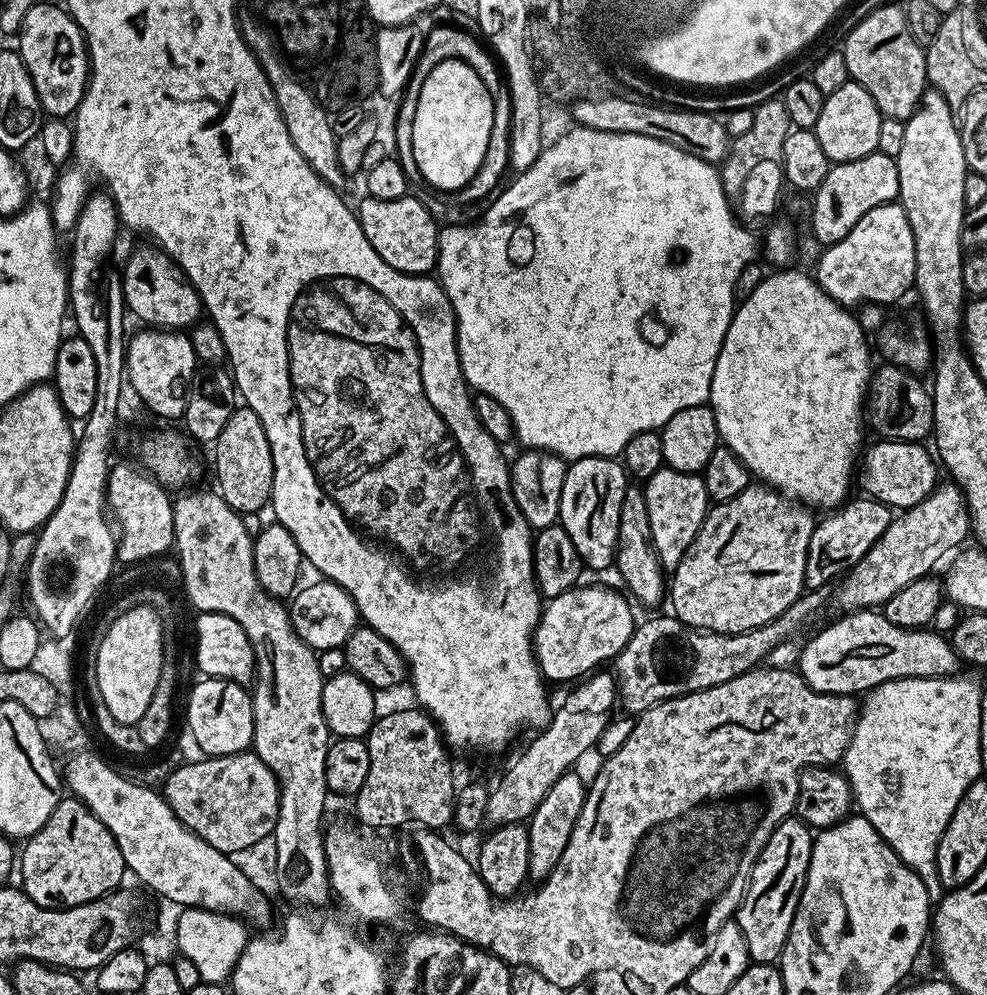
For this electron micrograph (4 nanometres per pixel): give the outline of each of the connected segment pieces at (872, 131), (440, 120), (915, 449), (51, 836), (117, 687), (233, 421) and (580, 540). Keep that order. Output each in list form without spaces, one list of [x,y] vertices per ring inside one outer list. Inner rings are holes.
[[[849,78],[845,84],[838,86],[834,94],[824,98],[822,114],[814,129],[822,150],[826,150],[826,158],[832,164],[854,162],[858,158],[866,158],[866,154],[878,149],[878,133],[884,117],[881,116],[874,98],[870,98],[870,90],[862,87],[857,80]]]
[[[464,60],[438,62],[422,84],[414,110],[413,158],[419,179],[447,194],[466,187],[482,166],[492,126],[492,96],[479,74]]]
[[[883,438],[875,441],[877,444],[872,449],[865,451],[862,456],[862,464],[864,468],[864,484],[868,487],[867,495],[878,503],[886,504],[892,510],[903,510],[918,506],[918,502],[922,502],[930,493],[938,486],[936,480],[936,468],[938,472],[938,464],[934,459],[933,453],[927,452],[923,443],[912,443],[910,441],[886,440]]]
[[[62,798],[58,806],[54,806],[54,814],[46,818],[46,826],[33,836],[23,841],[24,853],[18,856],[18,876],[22,891],[31,900],[38,902],[43,908],[73,908],[89,904],[100,896],[107,896],[121,887],[120,879],[126,876],[122,850],[118,850],[118,842],[114,842],[114,834],[98,822],[98,818],[89,808],[75,798]]]
[[[146,603],[126,610],[101,636],[101,645],[95,648],[94,667],[102,700],[118,722],[135,725],[146,714],[150,698],[154,698],[158,678],[162,674],[163,632],[159,616]]]
[[[247,406],[237,407],[230,414],[222,434],[214,442],[216,448],[216,484],[221,498],[236,512],[260,512],[269,507],[274,486],[274,458],[270,442],[266,442],[266,430],[258,422],[258,414]]]
[[[583,456],[581,460],[573,460],[568,464],[568,473],[562,482],[562,502],[560,503],[559,527],[570,534],[570,542],[574,542],[574,550],[578,550],[580,563],[585,569],[593,568],[600,572],[603,568],[611,569],[616,558],[618,542],[619,514],[622,511],[623,495],[630,485],[630,477],[624,471],[619,459],[606,456]]]

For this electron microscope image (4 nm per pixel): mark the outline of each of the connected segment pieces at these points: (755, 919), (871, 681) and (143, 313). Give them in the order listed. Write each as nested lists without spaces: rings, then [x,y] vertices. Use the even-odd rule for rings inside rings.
[[[789,818],[774,830],[760,851],[752,868],[752,876],[748,879],[748,889],[744,891],[744,898],[734,917],[742,926],[742,934],[746,934],[746,950],[750,950],[750,961],[753,964],[776,964],[784,953],[790,926],[794,922],[796,907],[804,889],[813,839],[813,829],[798,818]]]
[[[880,610],[849,612],[841,617],[814,633],[800,652],[800,677],[815,692],[856,696],[871,692],[887,680],[957,675],[961,671],[962,661],[957,658],[949,637],[931,627],[894,626]]]
[[[159,247],[136,248],[128,256],[122,271],[124,306],[141,320],[141,325],[156,330],[188,330],[202,316],[200,295],[179,264]]]

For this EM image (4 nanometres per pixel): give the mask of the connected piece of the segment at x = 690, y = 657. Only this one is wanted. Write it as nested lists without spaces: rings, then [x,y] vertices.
[[[827,587],[805,591],[793,604],[786,606],[776,620],[745,632],[702,632],[686,627],[672,614],[652,616],[641,624],[639,621],[626,646],[610,664],[619,707],[624,707],[621,709],[625,713],[639,714],[667,700],[722,686],[722,682],[730,682],[761,667],[779,644],[798,635],[827,606],[828,600],[830,604],[828,592]]]

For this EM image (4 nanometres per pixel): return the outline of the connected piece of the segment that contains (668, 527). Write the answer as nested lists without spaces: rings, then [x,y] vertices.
[[[662,467],[643,485],[646,510],[649,511],[649,538],[652,548],[664,570],[674,570],[686,554],[690,542],[698,534],[705,516],[708,515],[710,501],[704,485],[703,475],[694,472],[679,472],[670,467]]]

